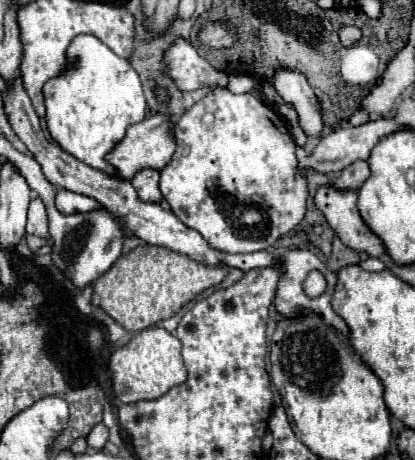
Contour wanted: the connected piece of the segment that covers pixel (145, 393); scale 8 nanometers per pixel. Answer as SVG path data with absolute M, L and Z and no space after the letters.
M150 327L140 331L130 339L128 345L116 349L110 357L110 371L114 381L114 393L124 403L140 401L140 399L156 399L170 391L174 385L182 385L186 381L186 367L182 363L182 343L178 337L160 327Z

